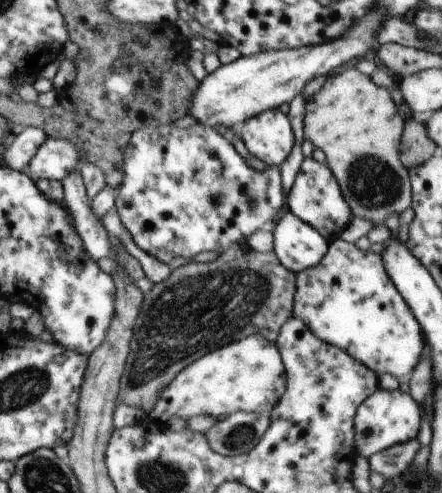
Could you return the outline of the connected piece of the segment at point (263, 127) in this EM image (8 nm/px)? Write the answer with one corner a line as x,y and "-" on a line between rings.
279,108
251,116
240,125
238,130
250,154
273,168
281,167
283,161
291,153
295,143
295,136
293,135
293,130
291,130
287,114
283,114

